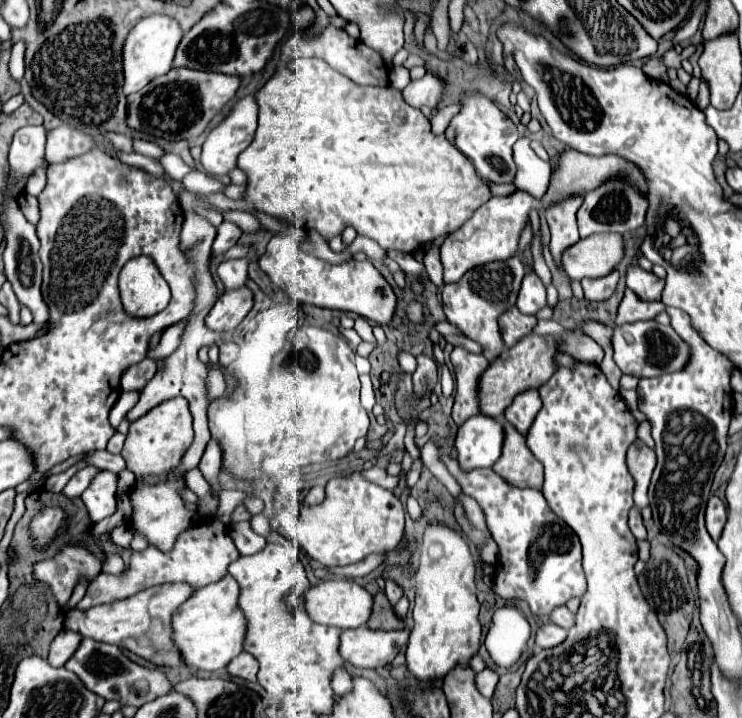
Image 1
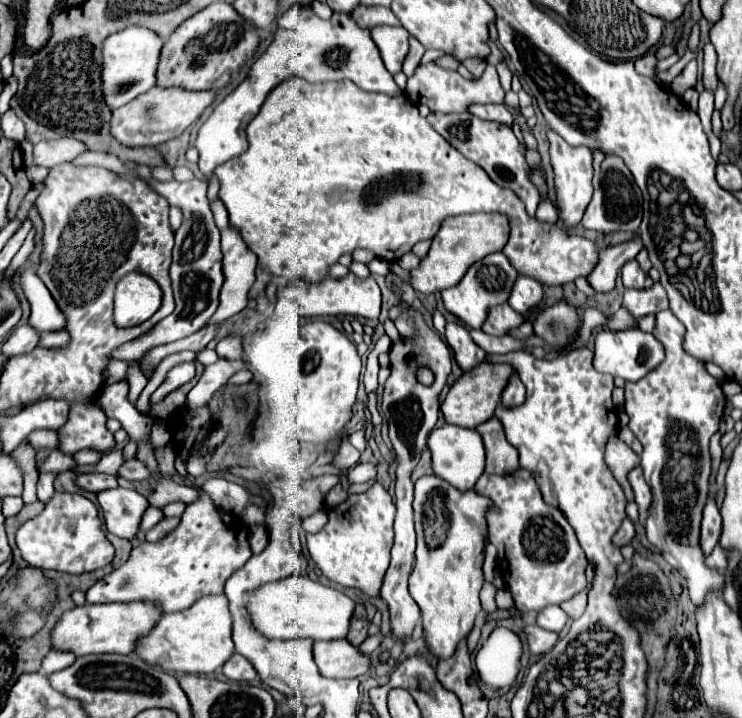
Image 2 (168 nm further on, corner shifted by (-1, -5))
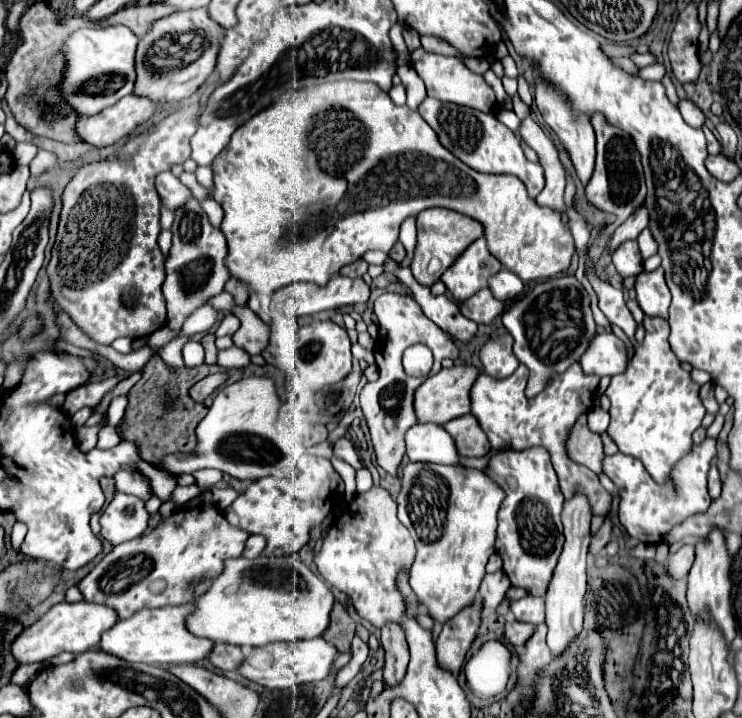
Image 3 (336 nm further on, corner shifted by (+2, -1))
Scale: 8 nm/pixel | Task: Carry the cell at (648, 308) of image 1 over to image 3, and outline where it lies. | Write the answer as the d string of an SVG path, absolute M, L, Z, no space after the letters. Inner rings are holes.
M658 267L656 271L648 273L644 271L642 275L636 277L636 301L640 309L646 315L658 315L658 317L668 317L668 305L670 305L670 291L664 281L664 271Z

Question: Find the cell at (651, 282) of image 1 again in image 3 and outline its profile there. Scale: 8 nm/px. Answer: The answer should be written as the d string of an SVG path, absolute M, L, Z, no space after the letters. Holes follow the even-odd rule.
M636 241L622 243L622 247L618 247L618 251L612 255L612 263L624 279L636 277L644 271L644 261L642 261L642 255L638 251Z

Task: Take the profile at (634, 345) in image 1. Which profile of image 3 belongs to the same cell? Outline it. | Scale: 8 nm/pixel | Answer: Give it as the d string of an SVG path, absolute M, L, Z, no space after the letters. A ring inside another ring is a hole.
M598 333L592 341L586 353L582 355L580 363L586 373L592 375L618 375L624 373L628 367L628 349L622 339L618 339L614 333Z

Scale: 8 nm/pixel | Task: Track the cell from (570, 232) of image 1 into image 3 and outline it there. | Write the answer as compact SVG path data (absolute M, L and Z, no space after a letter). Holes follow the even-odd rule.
M536 79L536 99L534 101L536 101L538 111L542 113L546 125L556 133L560 145L566 149L566 153L574 165L578 181L586 187L586 183L592 177L594 155L596 155L596 149L594 149L596 141L594 141L594 129L590 127L590 117L580 115L578 119L574 119L574 111L570 107L570 103L566 103L566 95L562 95L556 87L550 87L550 83L546 83L542 79Z

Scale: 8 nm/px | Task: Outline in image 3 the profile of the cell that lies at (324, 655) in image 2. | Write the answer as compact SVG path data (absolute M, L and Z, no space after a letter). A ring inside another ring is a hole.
M314 637L314 639L302 639L302 641L280 641L280 643L270 643L266 647L256 647L252 653L244 659L242 669L238 669L246 679L260 683L268 689L288 689L298 683L310 683L310 681L320 681L326 679L332 673L334 659L338 655L338 649L328 643L324 637Z

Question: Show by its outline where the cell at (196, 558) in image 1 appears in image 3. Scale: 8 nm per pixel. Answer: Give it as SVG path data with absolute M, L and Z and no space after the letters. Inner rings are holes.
M198 505L176 511L172 517L164 519L152 533L140 535L132 541L120 543L114 547L110 555L106 555L80 583L78 589L88 603L110 605L118 611L120 619L128 619L134 613L150 607L168 607L168 605L184 605L192 603L198 595L204 595L210 583L224 571L226 559L242 557L244 543L250 535L228 523L222 509L216 505Z

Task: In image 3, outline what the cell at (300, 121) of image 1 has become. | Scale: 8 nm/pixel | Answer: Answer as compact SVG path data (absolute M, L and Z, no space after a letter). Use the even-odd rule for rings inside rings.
M328 81L320 85L310 85L302 89L288 89L282 93L276 103L268 109L258 111L254 117L250 117L242 127L238 127L232 135L232 141L218 159L212 163L214 171L214 199L222 205L224 209L224 221L222 221L222 233L228 241L228 269L232 277L242 279L252 287L252 291L262 293L262 295L272 295L276 289L282 289L294 281L310 281L316 285L326 285L332 275L338 273L340 267L354 263L360 259L366 251L378 249L388 253L396 243L398 243L398 231L402 221L408 217L416 217L420 211L430 209L430 207L444 207L458 211L462 215L470 215L476 221L484 225L484 237L488 241L490 253L502 261L502 265L516 273L522 281L538 281L538 279L550 279L556 277L558 273L564 273L570 267L572 255L576 251L572 233L566 225L560 221L560 211L552 211L548 207L538 207L536 201L532 201L526 195L524 183L514 177L514 175L488 175L488 173L478 173L464 165L458 157L454 157L448 149L444 149L436 137L436 133L430 129L430 125L422 119L418 111L408 109L406 105L394 105L390 95L376 87L374 83L360 83L360 81ZM320 185L332 185L328 187L328 197L324 191L320 191Z

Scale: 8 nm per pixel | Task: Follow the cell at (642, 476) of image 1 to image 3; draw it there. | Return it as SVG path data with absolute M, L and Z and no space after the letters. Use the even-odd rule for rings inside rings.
M578 419L578 427L574 427L570 439L568 439L568 455L576 463L586 465L594 473L602 473L602 461L604 461L604 445L602 437L588 429L584 419Z

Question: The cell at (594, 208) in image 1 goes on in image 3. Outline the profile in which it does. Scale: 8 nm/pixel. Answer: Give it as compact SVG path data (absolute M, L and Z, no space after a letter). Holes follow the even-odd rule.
M594 115L590 121L596 131L596 167L586 187L586 199L596 209L616 215L616 223L622 223L638 207L644 205L646 185L642 177L642 165L640 165L638 153L634 151L632 139L624 131L608 125L606 119L602 119L602 115Z

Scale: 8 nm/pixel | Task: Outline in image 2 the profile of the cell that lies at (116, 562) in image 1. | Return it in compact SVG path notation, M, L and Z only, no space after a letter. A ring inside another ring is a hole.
M149 507L147 511L145 511L145 517L143 517L143 521L141 521L141 533L147 533L153 525L157 525L159 521L163 519L163 511L161 509L157 509L157 507Z

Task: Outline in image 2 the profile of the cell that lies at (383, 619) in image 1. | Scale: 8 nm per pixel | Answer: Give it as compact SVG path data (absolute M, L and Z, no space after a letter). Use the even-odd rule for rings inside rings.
M355 605L355 611L353 611L353 619L351 619L351 625L349 625L349 635L345 637L349 643L353 643L355 647L359 647L365 637L367 637L367 615L365 615L365 607L363 605Z

